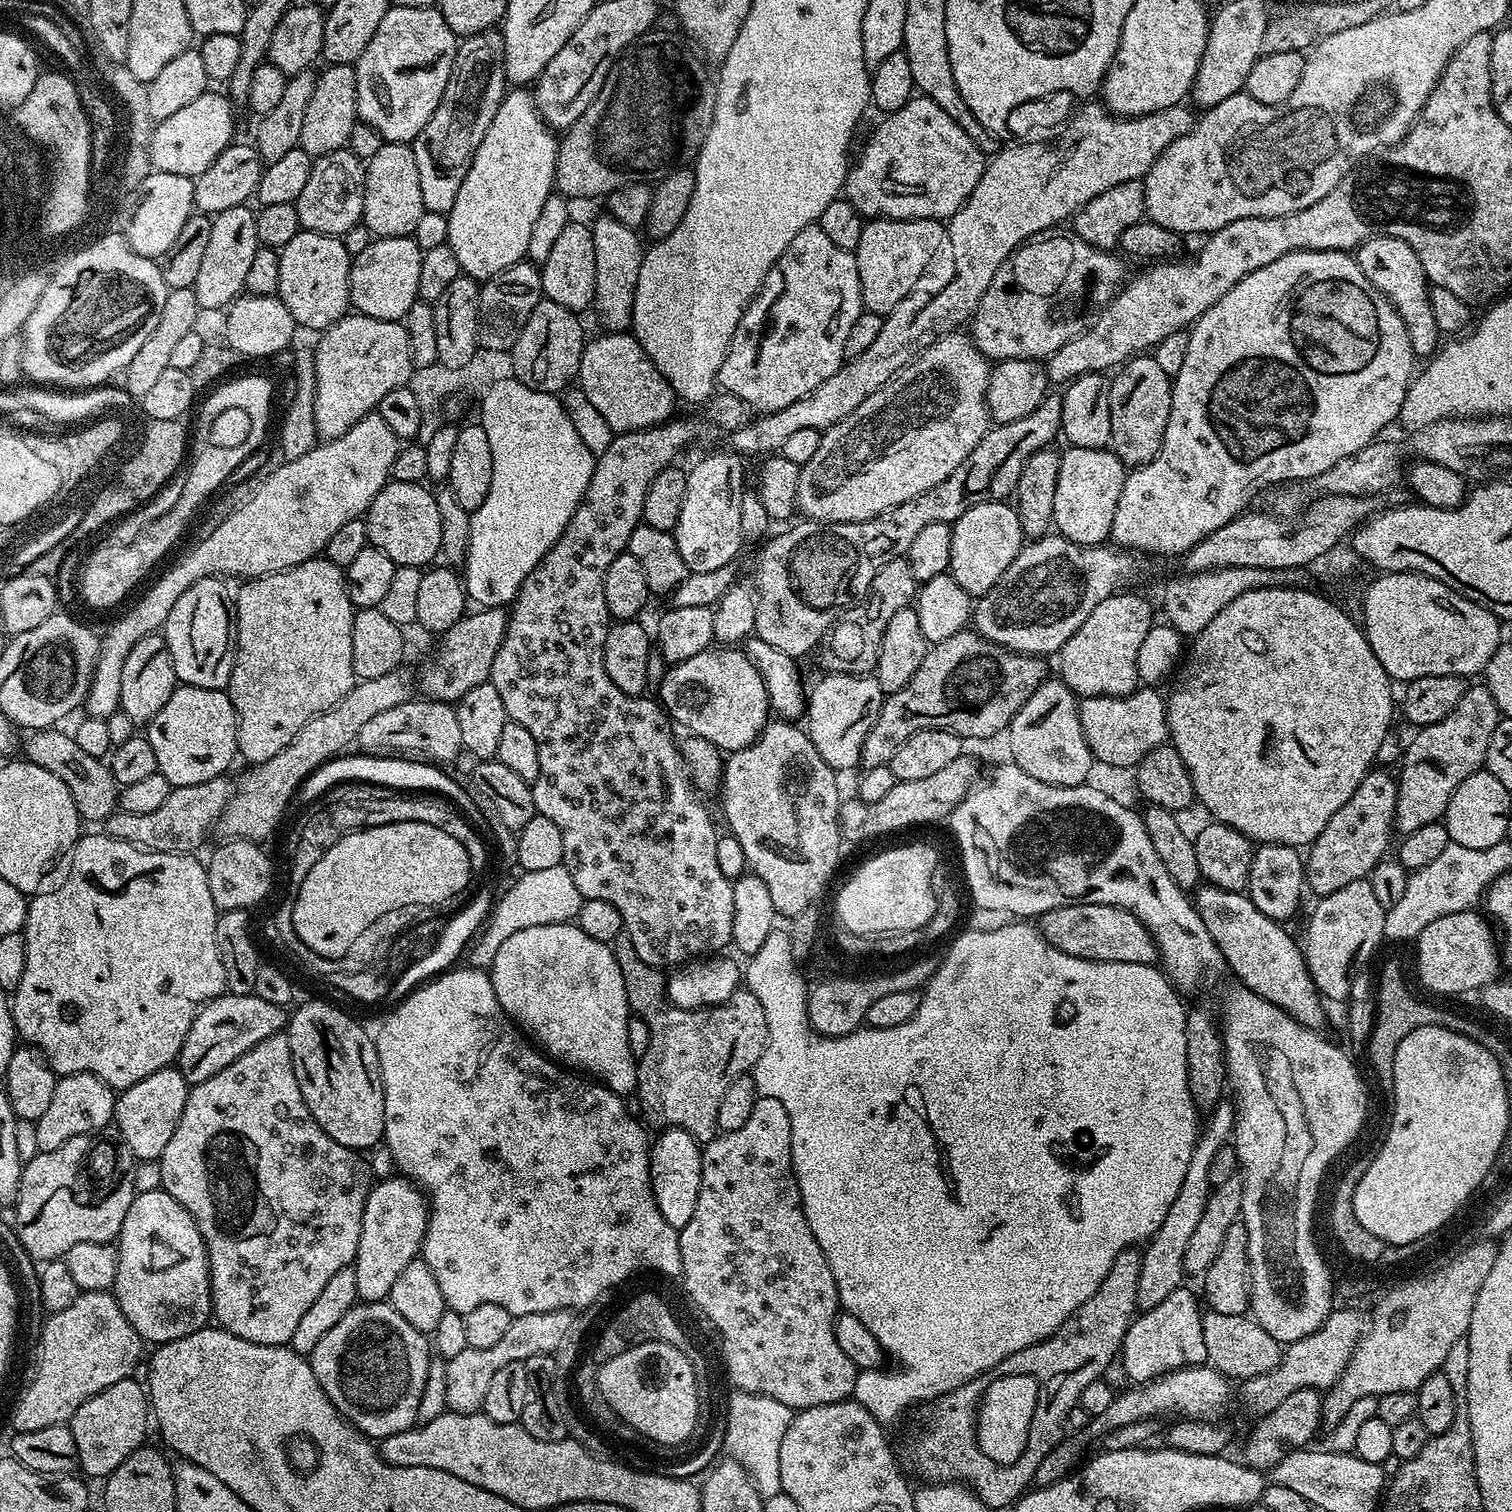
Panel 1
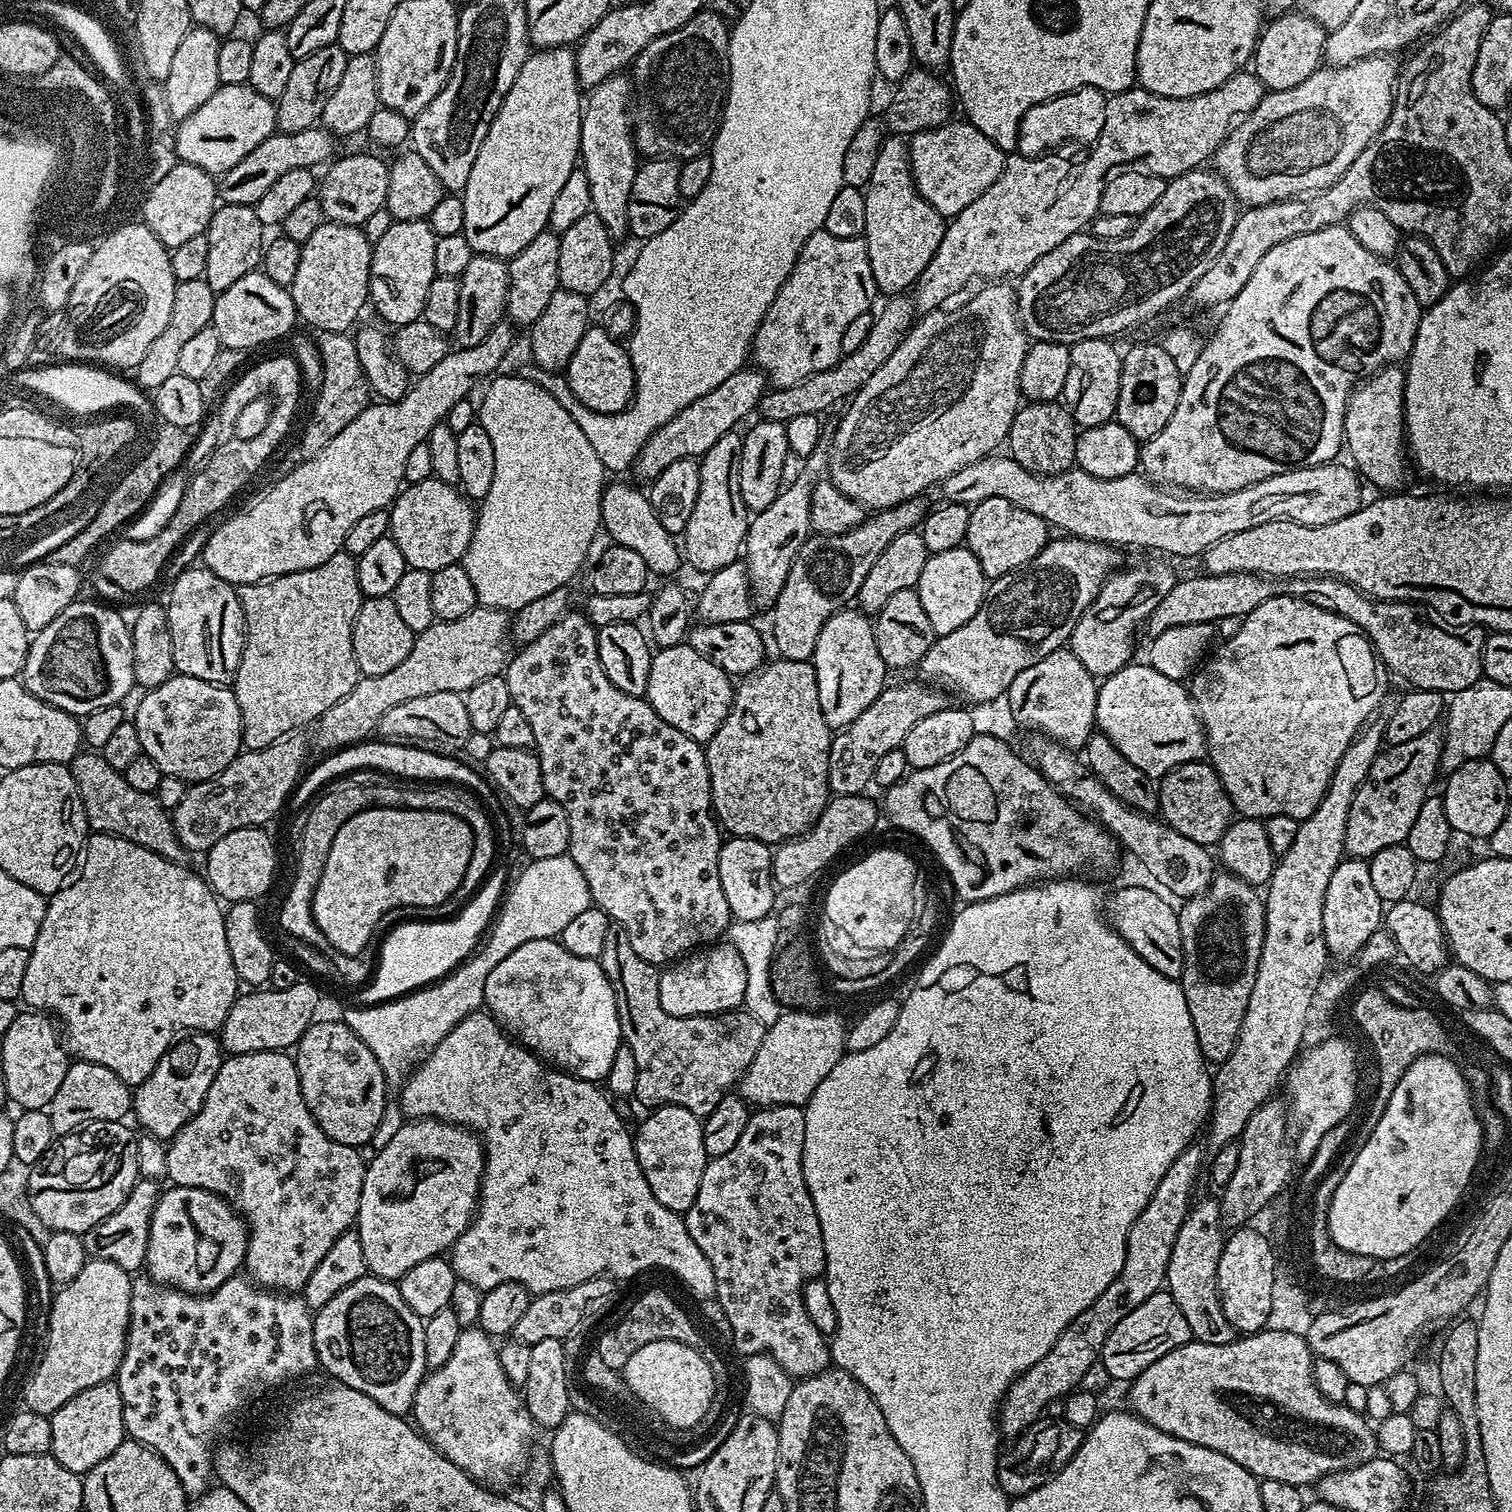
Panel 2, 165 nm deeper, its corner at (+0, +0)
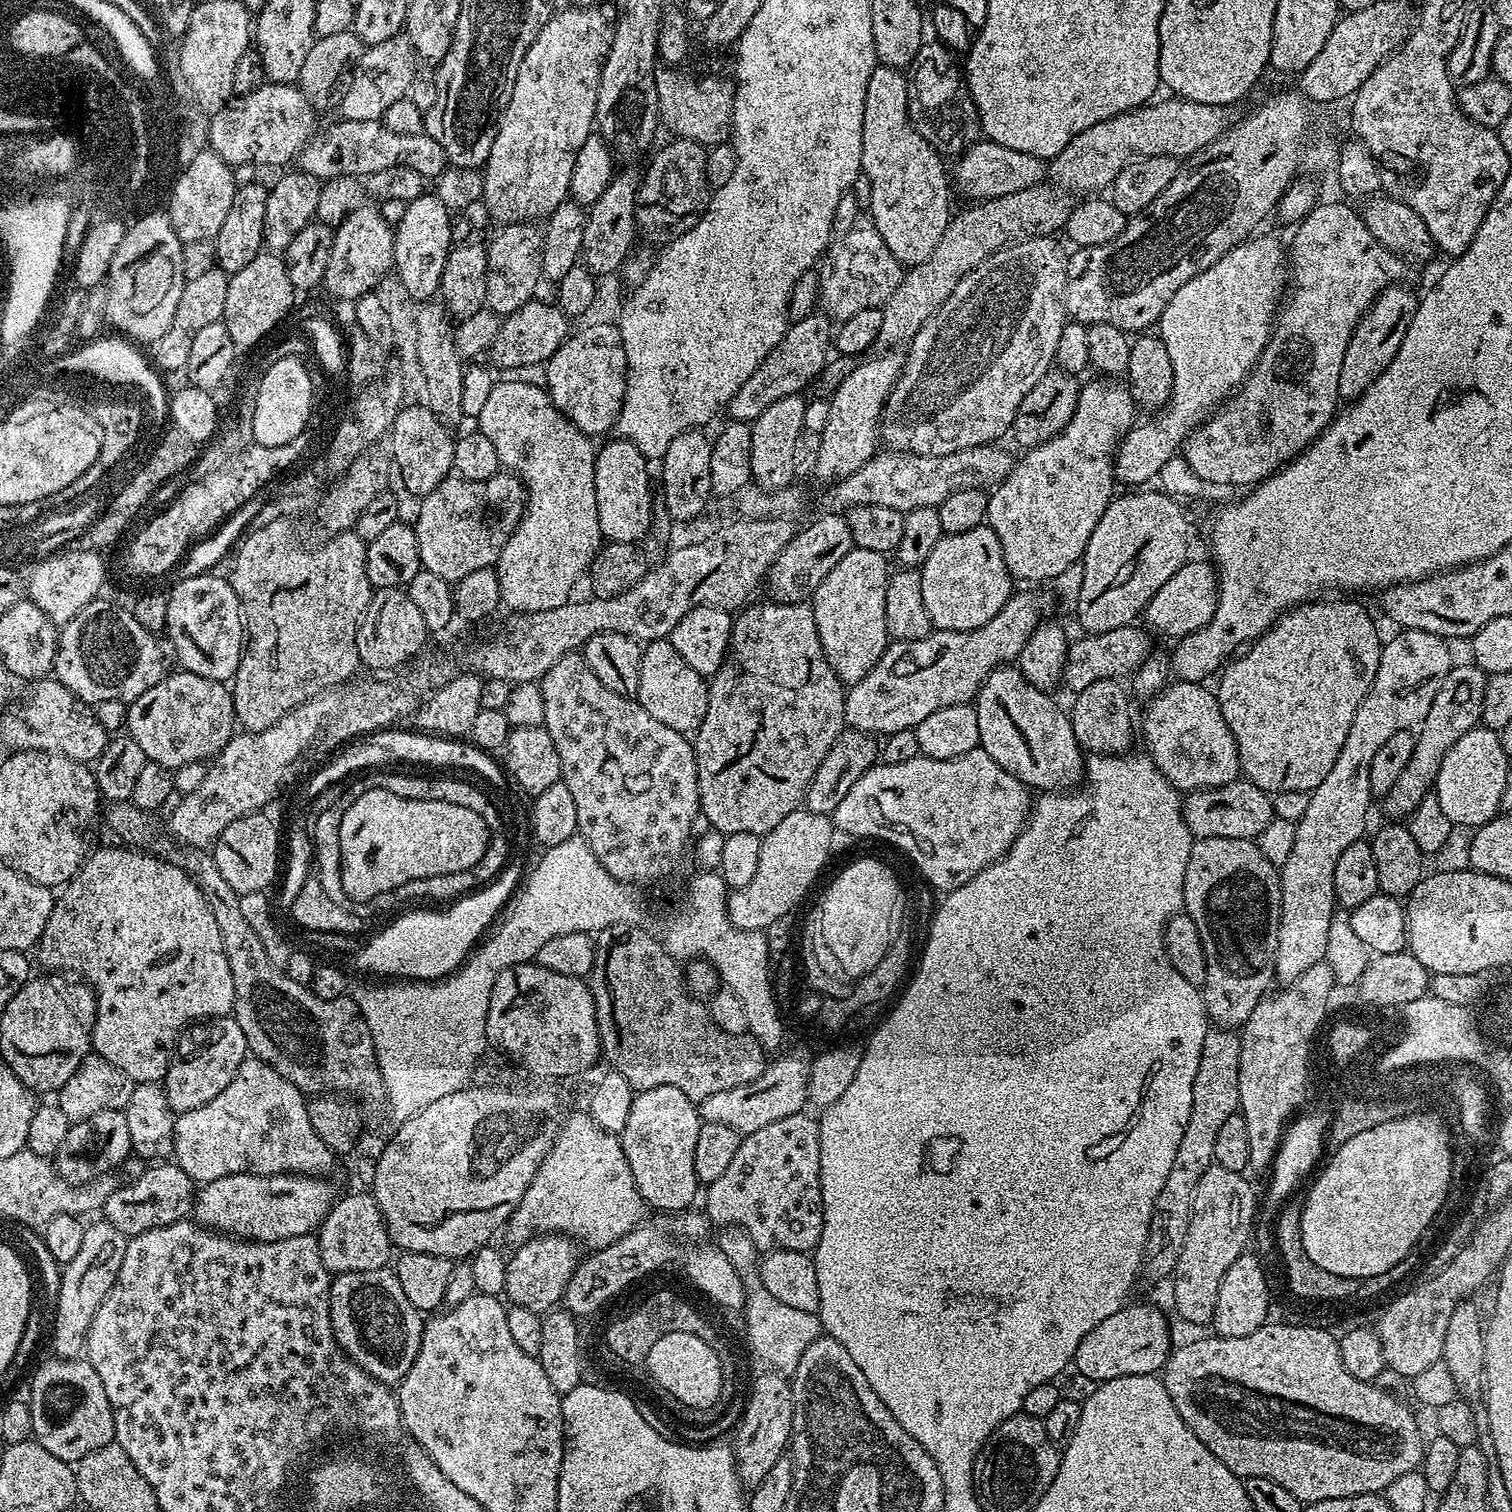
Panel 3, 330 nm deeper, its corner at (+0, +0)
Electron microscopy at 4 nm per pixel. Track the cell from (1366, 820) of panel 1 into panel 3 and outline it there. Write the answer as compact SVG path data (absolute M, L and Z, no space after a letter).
M1465 662L1457 663L1442 678L1442 686L1438 686L1438 694L1434 694L1434 702L1430 702L1430 710L1426 718L1418 725L1415 733L1416 745L1410 762L1406 762L1406 770L1398 777L1398 782L1390 786L1382 804L1392 818L1406 818L1417 808L1418 802L1433 791L1436 775L1442 766L1442 758L1446 758L1446 750L1462 738L1472 728L1477 727L1482 720L1482 702L1486 698L1486 682L1489 675L1483 672L1477 664Z

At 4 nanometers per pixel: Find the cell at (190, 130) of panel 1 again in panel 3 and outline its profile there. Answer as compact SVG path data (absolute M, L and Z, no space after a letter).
M265 82L244 96L228 101L222 110L211 113L208 144L228 164L288 164L297 159L306 142L317 131L317 109L296 84Z

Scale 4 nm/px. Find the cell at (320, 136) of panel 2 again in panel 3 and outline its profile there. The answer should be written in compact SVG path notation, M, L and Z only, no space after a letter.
M340 118L337 121L329 128L321 127L306 142L298 157L299 171L323 182L339 176L367 178L370 174L378 174L378 170L390 170L390 166L410 166L410 170L418 170L418 174L425 178L435 178L449 167L442 146L438 146L438 142L434 142L434 138L430 138L425 131L394 134L394 130L386 130L380 120L358 122Z

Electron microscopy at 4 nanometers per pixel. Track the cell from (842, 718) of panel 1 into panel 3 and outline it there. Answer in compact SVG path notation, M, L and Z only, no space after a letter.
M853 546L846 554L846 558L842 558L842 562L838 562L838 566L834 566L834 570L826 574L826 578L822 578L818 590L810 598L822 650L834 674L845 686L857 684L859 680L866 678L866 674L874 670L874 666L888 649L890 643L886 630L886 586L890 575L888 560L889 557L878 550L866 550Z

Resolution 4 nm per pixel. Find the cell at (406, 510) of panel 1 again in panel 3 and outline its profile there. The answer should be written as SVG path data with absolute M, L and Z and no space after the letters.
M507 470L482 482L448 476L419 501L414 527L418 538L418 554L423 568L438 578L455 582L473 570L495 565L506 542L516 532L526 507L524 484Z

